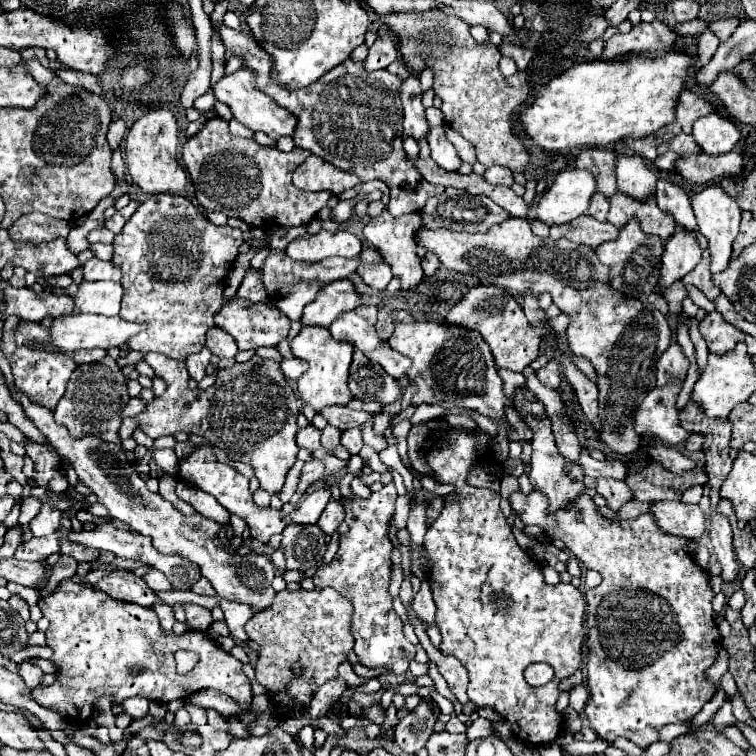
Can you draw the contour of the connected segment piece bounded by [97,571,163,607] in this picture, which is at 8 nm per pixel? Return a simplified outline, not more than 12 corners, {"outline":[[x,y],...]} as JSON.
{"outline":[[115,571],[97,585],[143,607],[163,603],[141,577]]}

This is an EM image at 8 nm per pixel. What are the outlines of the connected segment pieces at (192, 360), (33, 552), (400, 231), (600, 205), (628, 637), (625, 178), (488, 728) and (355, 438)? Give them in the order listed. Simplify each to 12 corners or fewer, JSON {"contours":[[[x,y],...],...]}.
{"contours":[[[207,347],[187,357],[189,375],[195,381],[205,377],[211,357]],[[57,535],[21,543],[15,557],[39,561],[59,551]],[[387,209],[365,227],[365,239],[379,249],[413,289],[423,279],[417,257],[421,213],[393,217]],[[595,193],[587,213],[605,221],[609,213],[609,199]],[[509,501],[603,577],[589,727],[639,747],[695,717],[721,633],[707,571],[651,513]],[[617,155],[617,189],[635,199],[655,191],[657,175],[639,155]],[[479,717],[468,726],[465,734],[471,742],[494,736],[489,720]],[[361,427],[343,431],[341,445],[357,455],[363,447]]]}

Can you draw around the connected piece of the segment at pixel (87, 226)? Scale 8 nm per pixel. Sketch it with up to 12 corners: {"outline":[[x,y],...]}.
{"outline":[[87,219],[81,227],[73,227],[67,245],[73,253],[89,247],[87,233],[101,229],[103,221]]}

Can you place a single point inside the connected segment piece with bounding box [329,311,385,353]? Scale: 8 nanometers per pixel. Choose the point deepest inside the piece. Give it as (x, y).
(348, 327)

